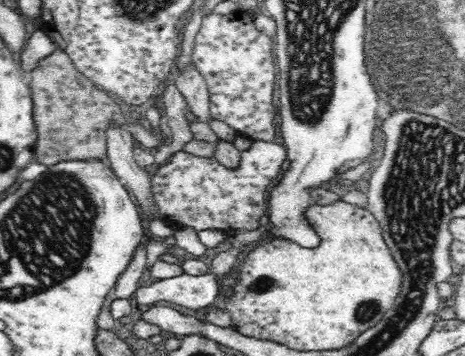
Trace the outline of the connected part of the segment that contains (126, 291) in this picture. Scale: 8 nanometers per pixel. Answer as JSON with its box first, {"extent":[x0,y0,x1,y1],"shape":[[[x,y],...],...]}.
{"extent":[98,244,148,330],"shape":[[[140,244],[136,248],[136,254],[134,254],[134,260],[130,262],[130,266],[126,268],[122,280],[118,282],[118,286],[112,290],[112,294],[108,296],[108,304],[106,304],[106,312],[102,314],[102,318],[98,318],[98,326],[100,330],[112,330],[116,324],[114,320],[110,318],[110,302],[116,300],[116,298],[126,298],[126,300],[132,300],[132,294],[138,286],[138,280],[142,276],[142,272],[146,270],[148,266],[148,260],[146,260],[146,254],[148,254],[148,248],[144,248],[144,244]]]}

